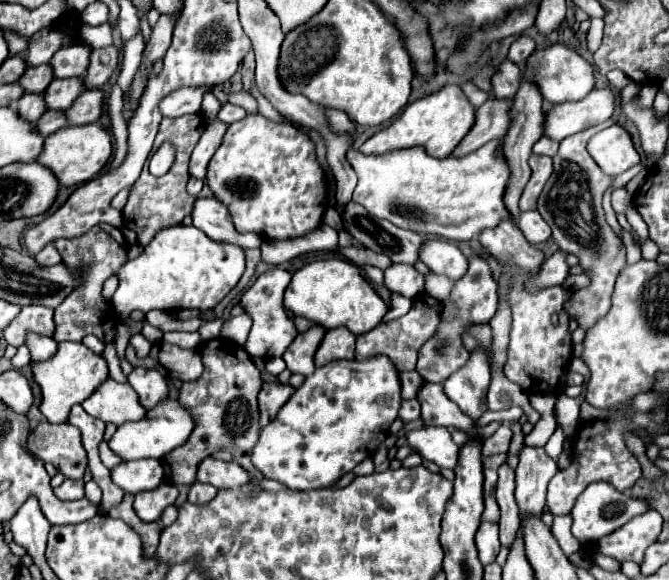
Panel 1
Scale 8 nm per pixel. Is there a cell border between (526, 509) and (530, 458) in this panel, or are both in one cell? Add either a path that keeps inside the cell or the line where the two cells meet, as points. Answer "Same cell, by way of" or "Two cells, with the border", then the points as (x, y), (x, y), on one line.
Same cell, by way of (522, 504), (526, 490)

